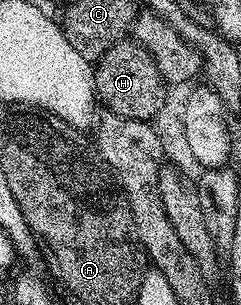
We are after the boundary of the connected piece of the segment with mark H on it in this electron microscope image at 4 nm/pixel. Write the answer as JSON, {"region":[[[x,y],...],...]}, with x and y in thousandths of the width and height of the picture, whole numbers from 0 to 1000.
{"region":[[[494,134],[402,197],[390,236],[390,308],[402,334],[469,377],[519,390],[635,393],[635,377],[689,338],[697,275],[672,256],[639,190],[568,138]]]}

